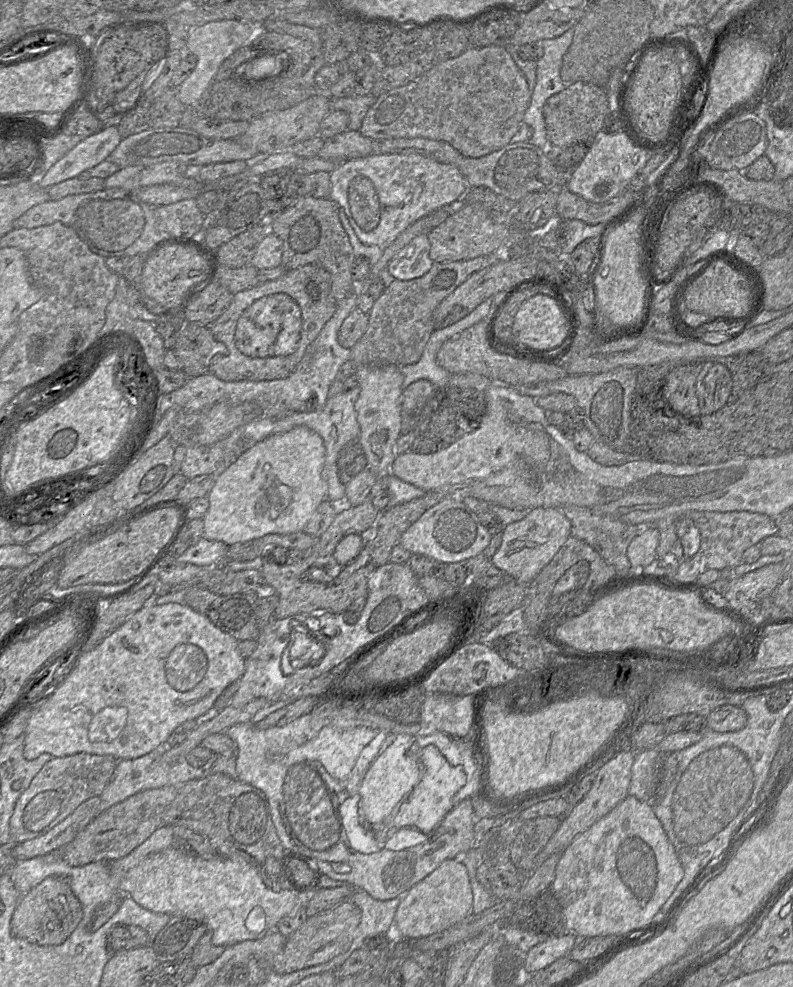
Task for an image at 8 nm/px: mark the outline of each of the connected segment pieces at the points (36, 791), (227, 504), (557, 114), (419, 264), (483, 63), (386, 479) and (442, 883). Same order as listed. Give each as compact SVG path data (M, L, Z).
M77 753L48 761L16 801L10 819L12 843L44 835L87 799L100 796L109 784L118 760L109 755Z
M306 426L271 435L240 454L224 471L215 476L207 498L209 507L202 518L204 537L227 545L256 539L267 534L303 531L321 502L327 499L328 485L323 478L325 447L322 438Z
M576 82L570 86L565 87L565 89L562 90L561 92L552 95L551 97L549 97L547 99L547 101L545 102L545 104L543 106L543 116L544 116L544 120L545 120L545 124L546 124L546 134L547 134L547 138L549 141L549 145L551 146L551 149L567 148L573 144L587 144L587 149L588 149L588 144L590 143L590 141L600 130L602 130L604 119L607 116L607 114L609 113L609 111L610 111L609 97L607 95L606 90L604 89L604 87L598 87L596 85L584 83L584 82Z
M428 233L411 240L389 262L387 271L399 281L408 281L425 275L432 267Z
M505 47L467 48L456 58L436 63L416 80L377 97L364 117L359 132L374 141L396 138L443 141L466 157L479 158L511 142L530 100L531 92L525 76Z
M389 472L378 477L367 501L383 512L396 505L422 497L424 494L425 491L419 487L404 482Z
M460 858L447 859L401 897L394 919L394 933L399 939L419 939L441 932L470 916L472 900L465 865Z

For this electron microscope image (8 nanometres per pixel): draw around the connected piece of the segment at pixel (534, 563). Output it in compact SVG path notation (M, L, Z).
M552 507L533 508L529 510L523 519L505 526L502 532L502 543L491 558L492 564L503 571L509 580L514 580L522 585L528 585L553 559L570 536L571 522L561 509Z

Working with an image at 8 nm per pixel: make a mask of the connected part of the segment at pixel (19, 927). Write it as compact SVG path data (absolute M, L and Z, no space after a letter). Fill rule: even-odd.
M51 877L20 896L11 920L11 933L36 945L57 946L71 936L82 918L81 903L71 890L68 879Z

